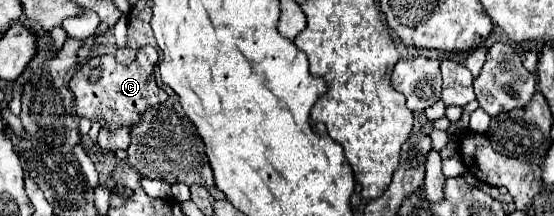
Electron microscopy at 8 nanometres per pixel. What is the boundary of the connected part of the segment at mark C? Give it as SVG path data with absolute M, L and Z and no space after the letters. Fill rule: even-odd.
M152 45L138 49L136 61L128 67L120 65L112 55L88 59L82 65L82 69L78 69L72 75L72 79L68 83L68 87L72 89L72 93L76 97L76 113L90 117L90 119L98 119L102 125L110 125L110 129L116 129L126 123L136 123L140 113L144 113L152 105L164 103L168 99L166 91L156 85L156 75L154 75L156 63L158 63L158 53ZM92 69L102 71L98 81L90 81Z

